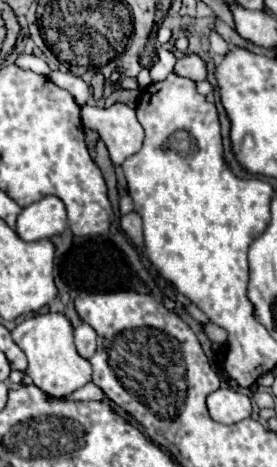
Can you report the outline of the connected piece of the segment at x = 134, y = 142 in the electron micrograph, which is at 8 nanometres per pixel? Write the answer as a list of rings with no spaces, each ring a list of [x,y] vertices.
[[[124,102],[97,110],[87,110],[87,105],[81,106],[81,121],[84,128],[98,130],[114,164],[122,164],[142,146],[144,128],[136,120],[136,110]]]

